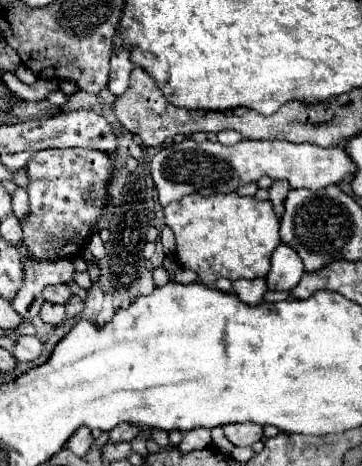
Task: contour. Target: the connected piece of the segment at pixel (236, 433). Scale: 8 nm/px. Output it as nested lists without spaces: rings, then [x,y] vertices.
[[[226,424],[224,434],[238,448],[252,446],[254,442],[262,440],[262,426],[260,424]]]

